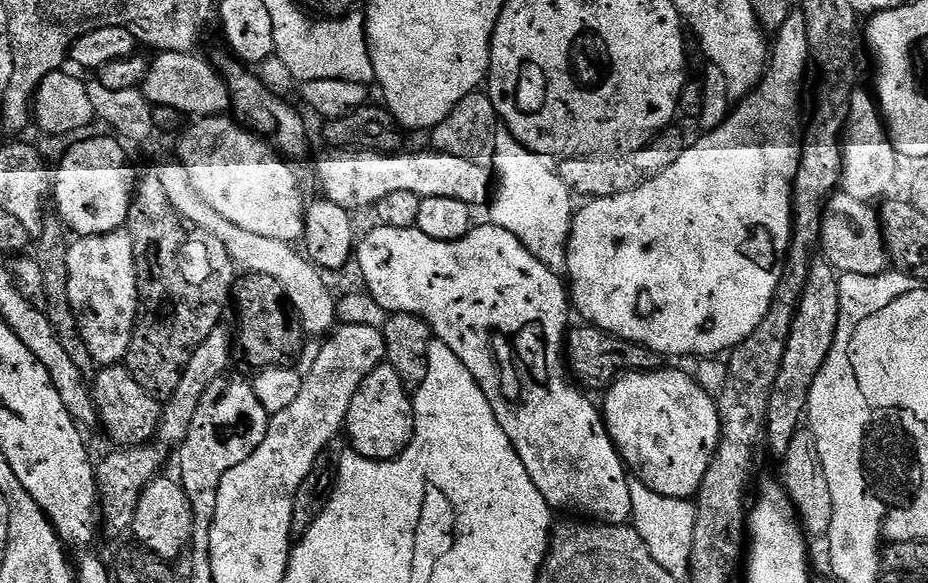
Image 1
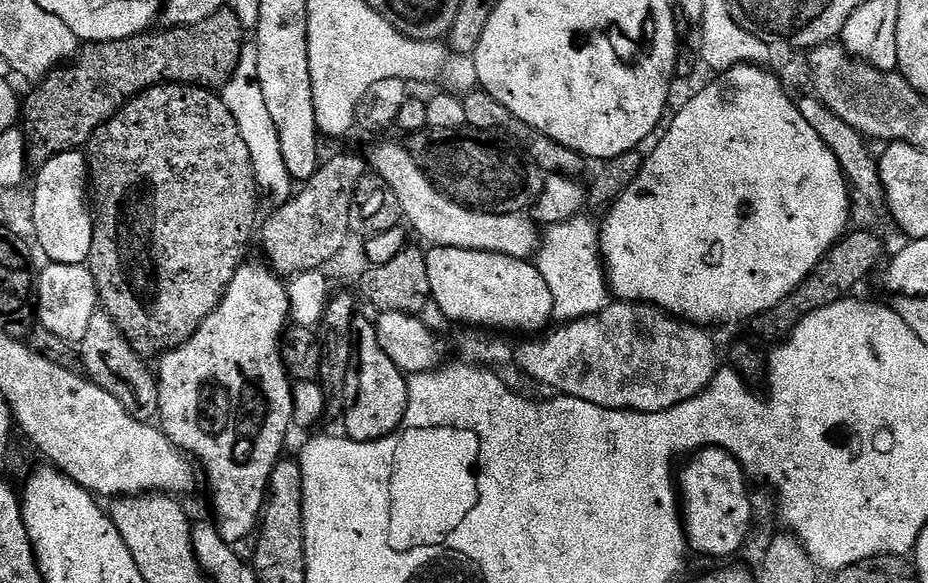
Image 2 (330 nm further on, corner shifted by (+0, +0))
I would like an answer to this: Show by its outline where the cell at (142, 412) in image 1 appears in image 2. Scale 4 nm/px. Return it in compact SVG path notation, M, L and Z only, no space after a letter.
M98 314L90 318L90 330L86 330L86 338L78 345L78 355L82 361L83 371L89 380L94 381L106 394L114 394L118 402L136 420L152 422L157 419L160 410L160 385L157 377L147 368L145 357L139 356L126 342L122 330L106 314Z

